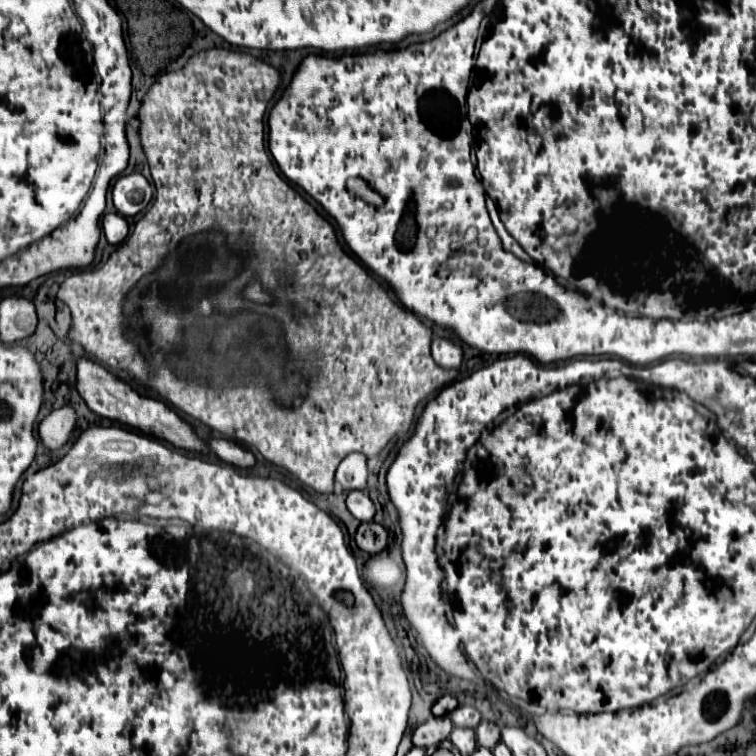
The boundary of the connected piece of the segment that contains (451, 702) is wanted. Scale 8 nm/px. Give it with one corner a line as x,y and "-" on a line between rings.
445,695
445,697
441,697
441,699
433,705
432,713
435,717
443,717
443,715
451,713
455,707
457,707
457,701
455,701
451,695

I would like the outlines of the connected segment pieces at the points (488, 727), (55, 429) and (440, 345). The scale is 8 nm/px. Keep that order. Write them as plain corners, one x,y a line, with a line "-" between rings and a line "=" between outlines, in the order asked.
481,721
479,727
475,729
477,733
477,743
479,747
487,747
493,749
499,743
499,727
491,721
=
61,407
51,411
41,423
39,423
39,441
49,449
55,451
65,445
65,441
71,437
71,431
75,427
75,411
71,407
=
435,337
433,339
433,345
431,345
431,353
433,353
433,359
439,367
443,369
457,369
463,361
463,351
459,345
455,345
453,341
449,339
441,339
441,337

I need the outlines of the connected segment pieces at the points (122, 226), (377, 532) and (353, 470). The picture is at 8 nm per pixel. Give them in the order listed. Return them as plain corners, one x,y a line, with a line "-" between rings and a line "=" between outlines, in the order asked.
109,213
103,217
103,233
111,245
119,245
125,241
125,237
129,233
129,225
121,215
=
375,521
361,523
357,529
357,535
355,535
355,541
357,541
359,549
363,549
371,555
377,555
387,545
387,531
=
363,453
347,455
337,467
337,475
335,475
337,483
347,491
365,489
367,477
369,477
369,467
367,467
367,457

